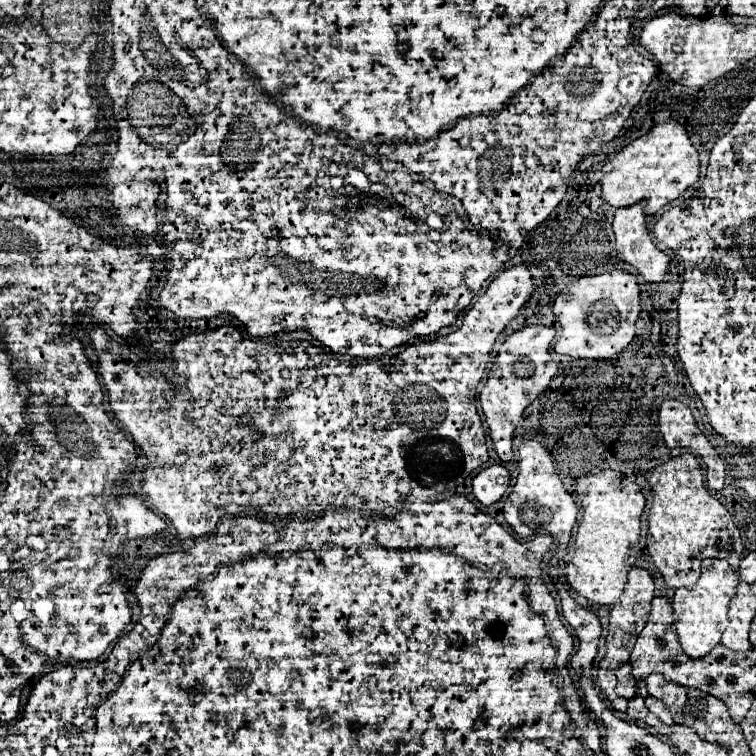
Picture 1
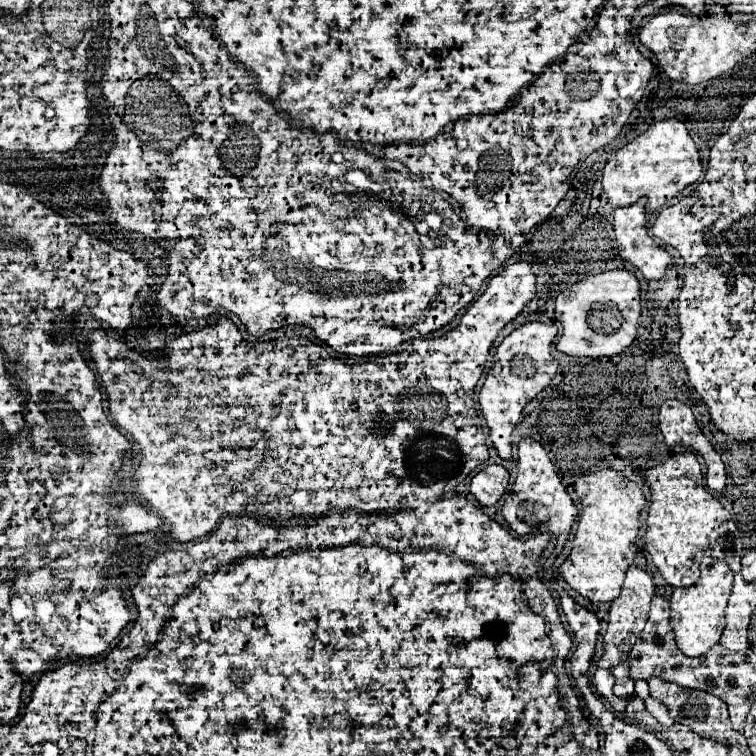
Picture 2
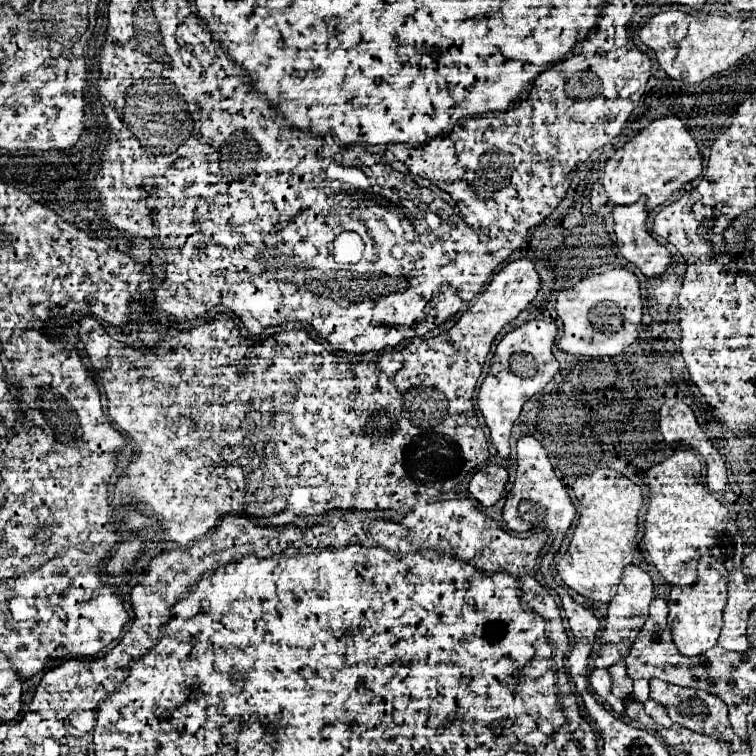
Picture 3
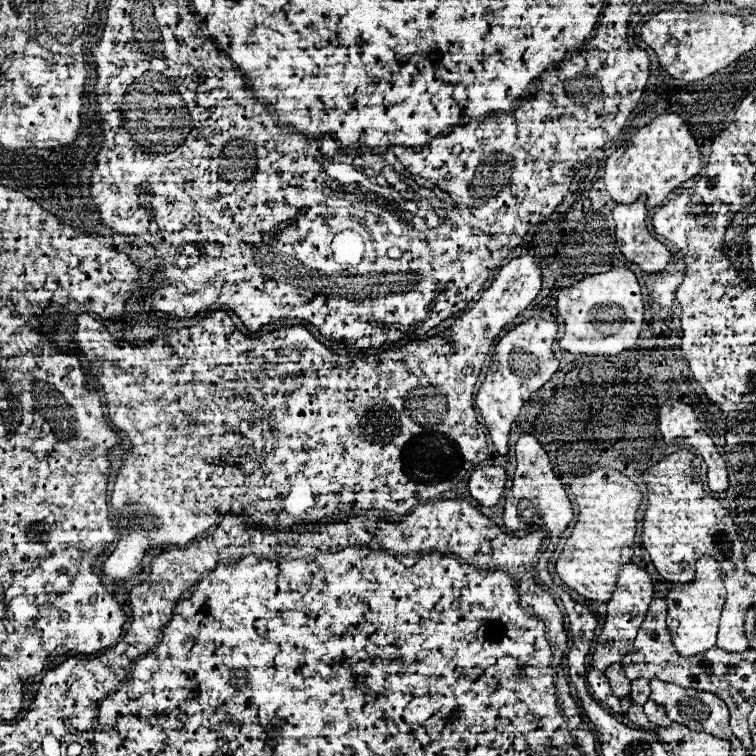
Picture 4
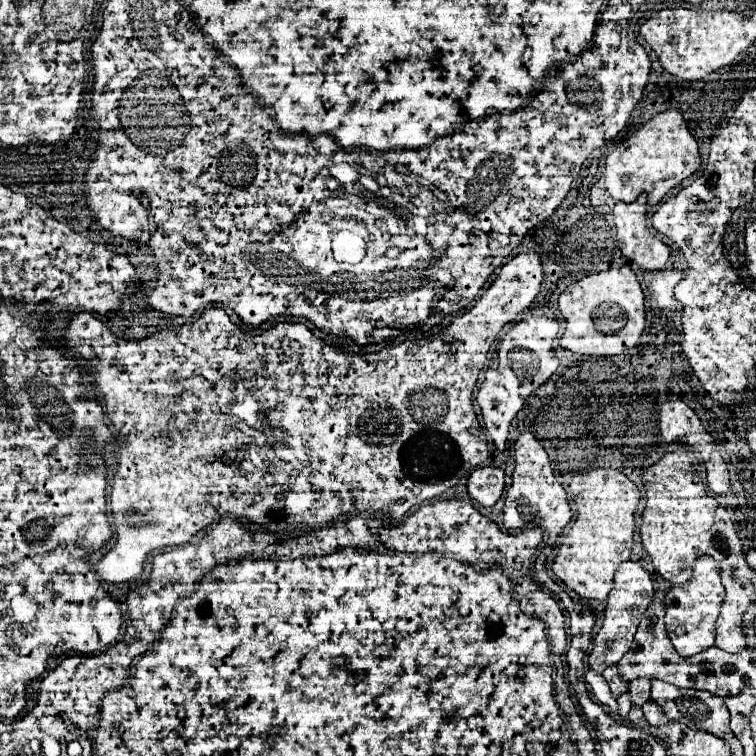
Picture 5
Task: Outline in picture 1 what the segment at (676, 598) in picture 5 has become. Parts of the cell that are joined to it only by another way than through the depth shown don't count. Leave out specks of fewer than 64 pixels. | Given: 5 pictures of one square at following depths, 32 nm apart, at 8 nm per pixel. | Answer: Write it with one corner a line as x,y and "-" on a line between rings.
708,558
702,562
702,576
690,588
676,590
672,598
674,606
674,628
678,630
678,638
682,650
690,658
704,658
714,646
720,644
720,636
728,626
728,604
736,594
738,574
726,560

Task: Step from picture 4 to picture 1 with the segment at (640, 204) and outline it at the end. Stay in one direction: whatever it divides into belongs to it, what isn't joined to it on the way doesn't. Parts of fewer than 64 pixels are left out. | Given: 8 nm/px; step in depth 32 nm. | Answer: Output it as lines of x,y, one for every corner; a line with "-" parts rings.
638,202
628,208
618,208
614,216
614,236
616,236
616,254
622,262
634,266
638,274
644,278
644,282
662,282
666,268
670,264
670,256
662,250
658,250
648,236
646,218
644,218
644,202

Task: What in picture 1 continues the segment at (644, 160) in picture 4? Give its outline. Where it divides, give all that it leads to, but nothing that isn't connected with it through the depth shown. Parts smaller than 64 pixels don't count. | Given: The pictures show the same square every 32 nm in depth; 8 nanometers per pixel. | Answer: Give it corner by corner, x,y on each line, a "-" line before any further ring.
670,120
654,126
646,136
634,140
620,150
602,168
602,192
604,200
614,208
626,208
640,200
646,200
646,216
654,216
672,200
678,200
688,190
700,172
698,152
692,146
684,126

